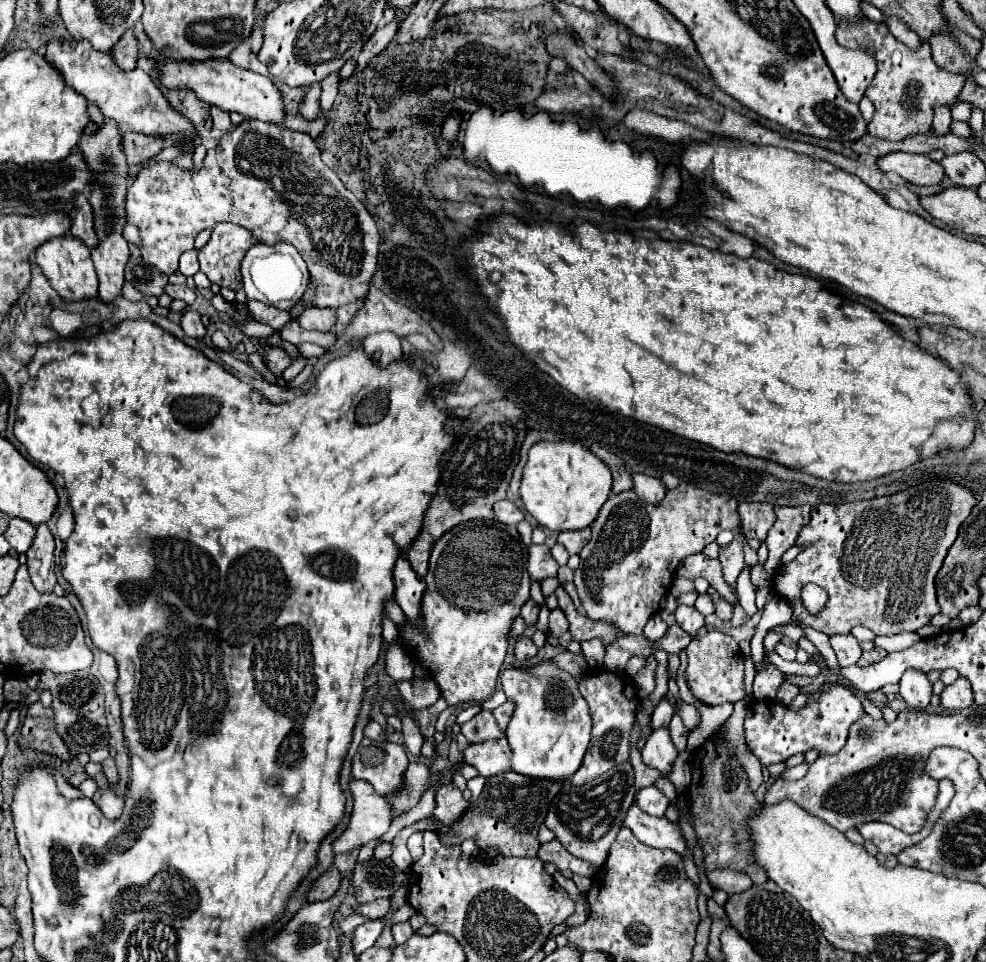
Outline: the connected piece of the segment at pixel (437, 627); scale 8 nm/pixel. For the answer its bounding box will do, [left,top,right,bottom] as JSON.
[404,521,530,705]

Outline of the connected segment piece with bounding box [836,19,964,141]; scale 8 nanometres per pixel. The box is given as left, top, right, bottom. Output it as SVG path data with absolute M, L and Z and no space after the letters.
M864 19L860 23L840 23L836 39L848 49L870 49L878 71L866 89L866 97L874 103L874 117L868 123L868 133L878 139L900 141L908 135L926 135L932 131L932 109L952 107L964 87L964 75L940 69L930 55L930 45L924 41L918 49L908 49L896 41L884 23Z

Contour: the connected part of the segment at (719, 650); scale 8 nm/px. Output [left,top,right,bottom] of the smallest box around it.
[684,631,744,705]

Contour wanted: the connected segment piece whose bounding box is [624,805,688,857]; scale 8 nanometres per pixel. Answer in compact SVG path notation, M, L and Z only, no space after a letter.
M632 805L626 815L624 825L632 829L632 833L638 837L638 841L642 841L650 847L672 849L682 857L688 855L686 839L680 831L680 825L674 821L668 821L666 817L656 819L656 817L640 811L636 805Z

